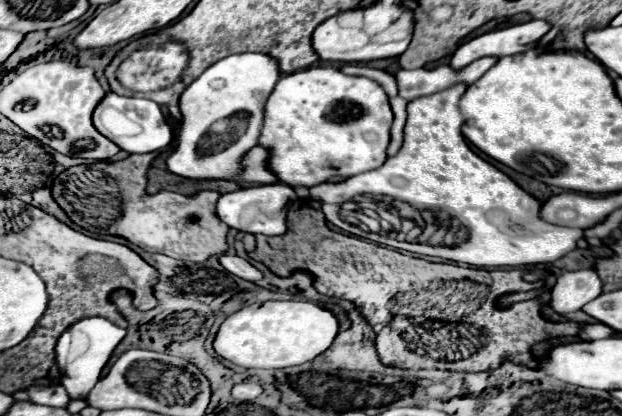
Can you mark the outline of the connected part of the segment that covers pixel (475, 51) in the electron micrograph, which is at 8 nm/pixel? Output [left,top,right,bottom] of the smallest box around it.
[451,20,549,68]

